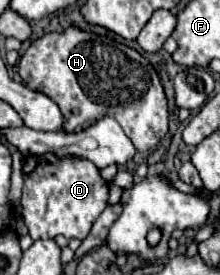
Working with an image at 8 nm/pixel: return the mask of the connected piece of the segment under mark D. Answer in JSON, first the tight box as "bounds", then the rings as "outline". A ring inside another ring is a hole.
{"bounds":[19,153,109,239],"outline":[[[53,153],[41,155],[41,157],[27,157],[23,163],[23,197],[19,201],[23,221],[29,229],[29,235],[33,239],[55,239],[57,235],[65,235],[67,239],[85,239],[95,223],[95,219],[105,211],[107,197],[109,197],[109,185],[99,175],[99,169],[87,161],[87,159],[73,159],[73,157],[55,157]]]}

